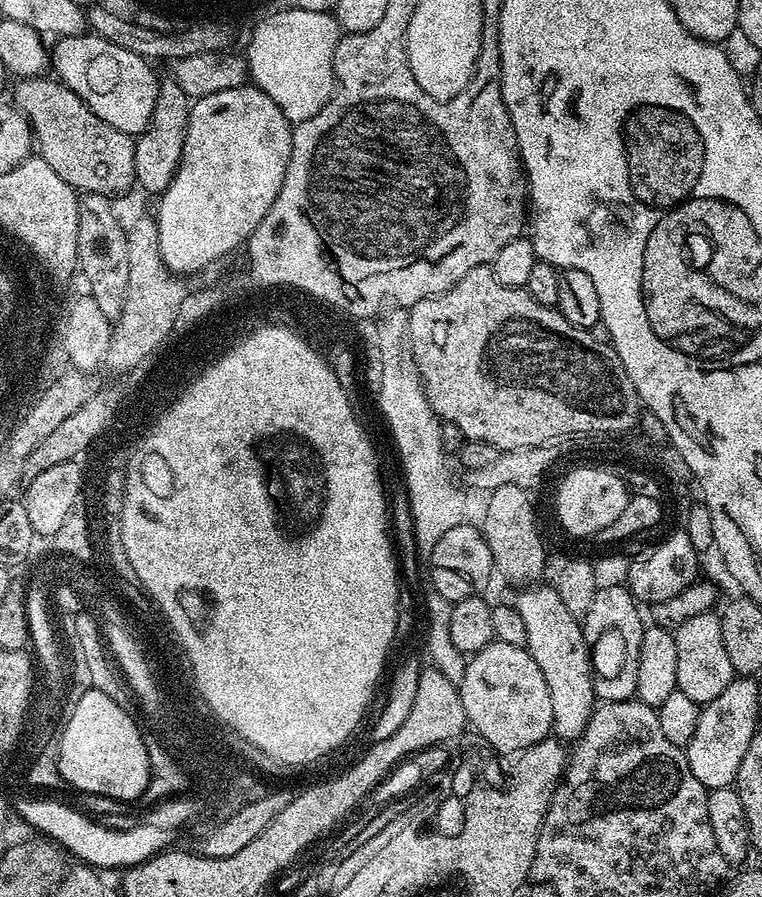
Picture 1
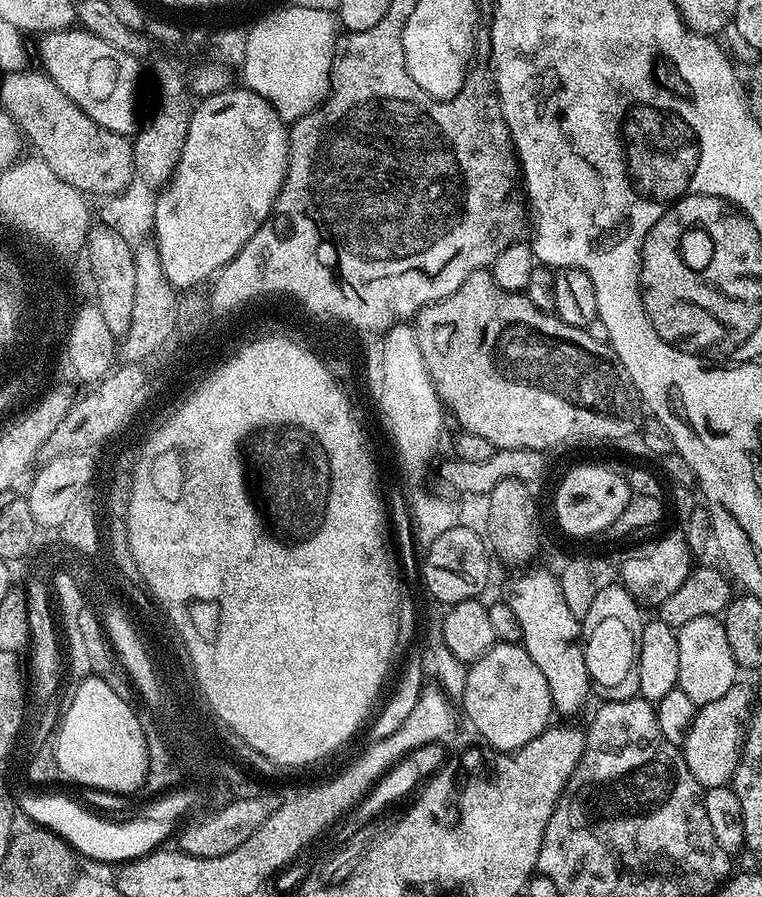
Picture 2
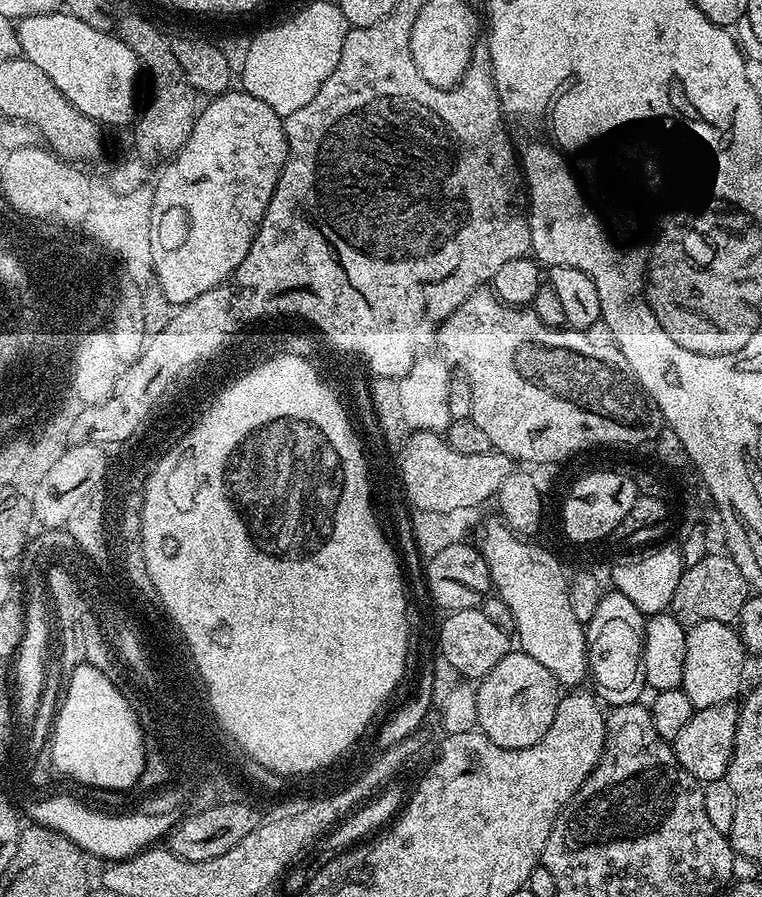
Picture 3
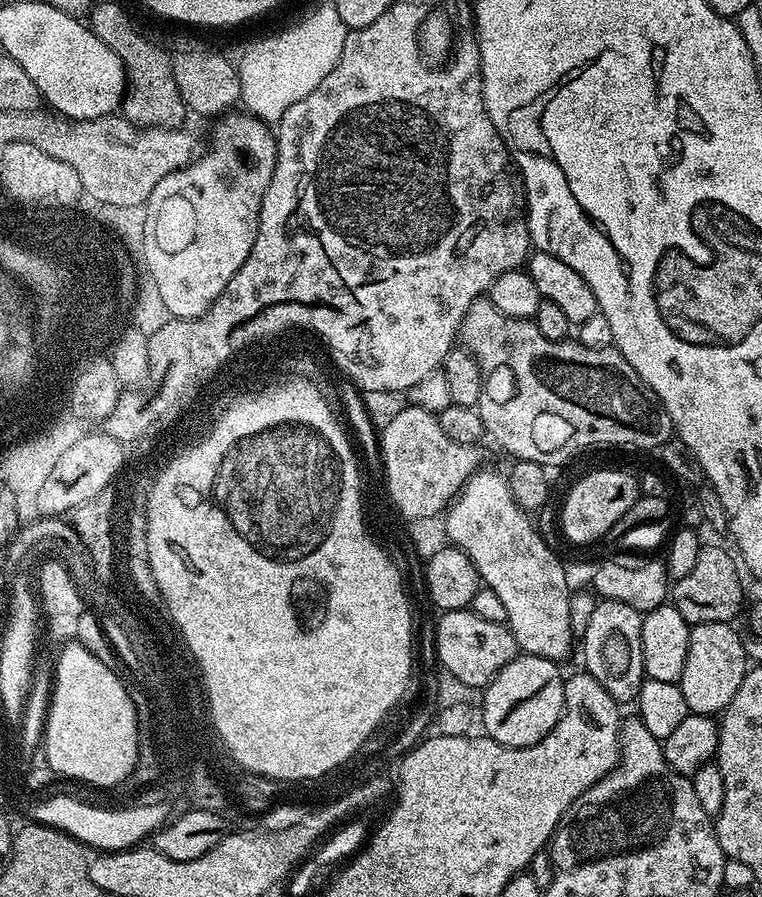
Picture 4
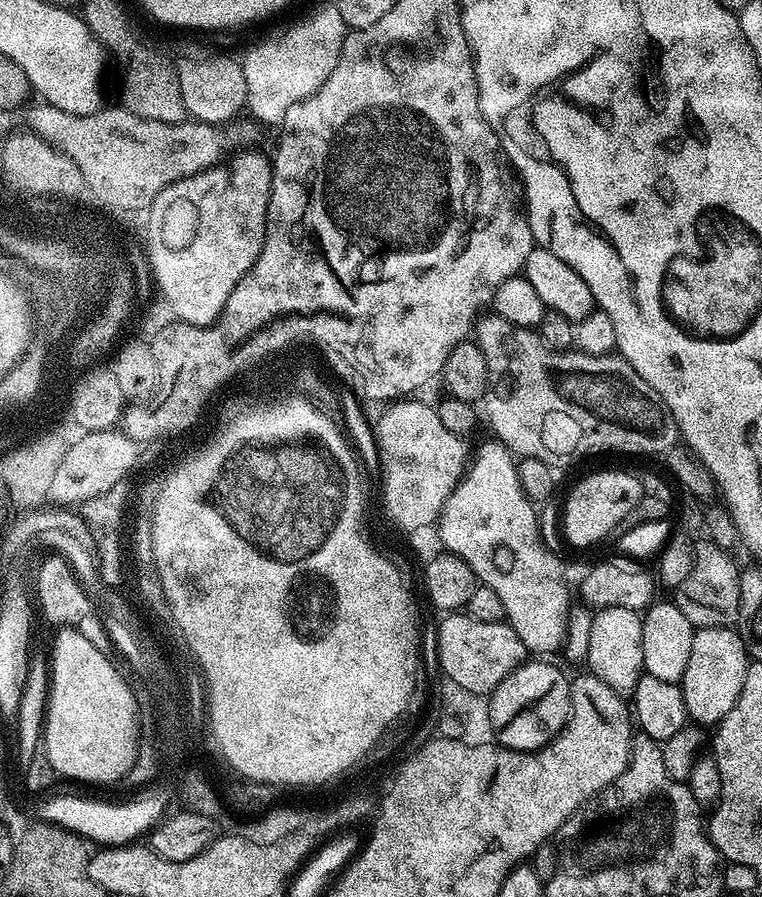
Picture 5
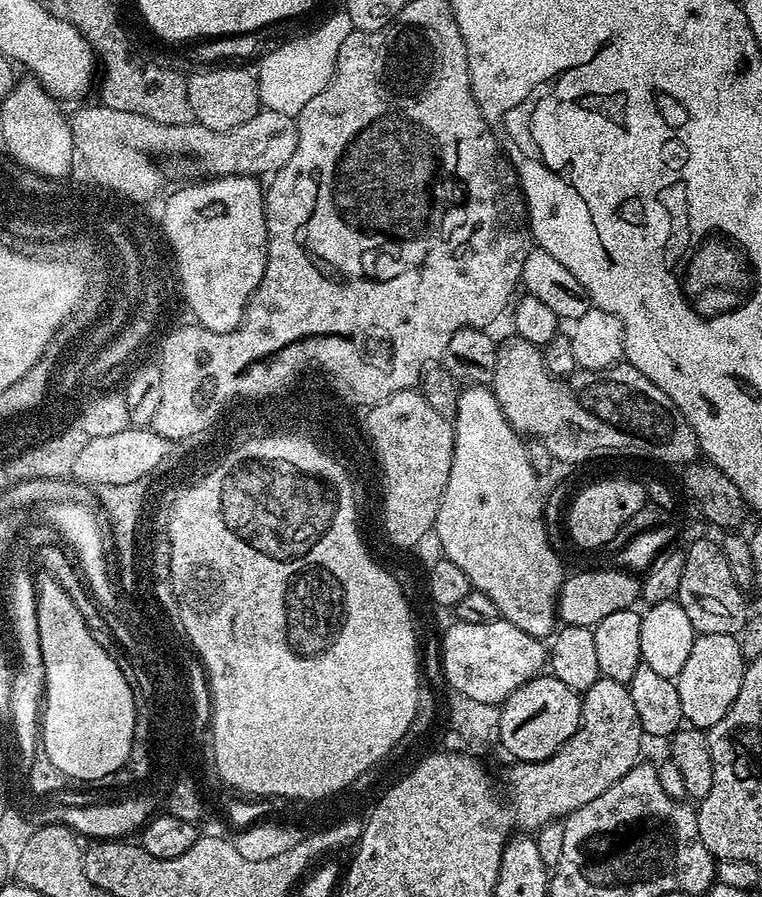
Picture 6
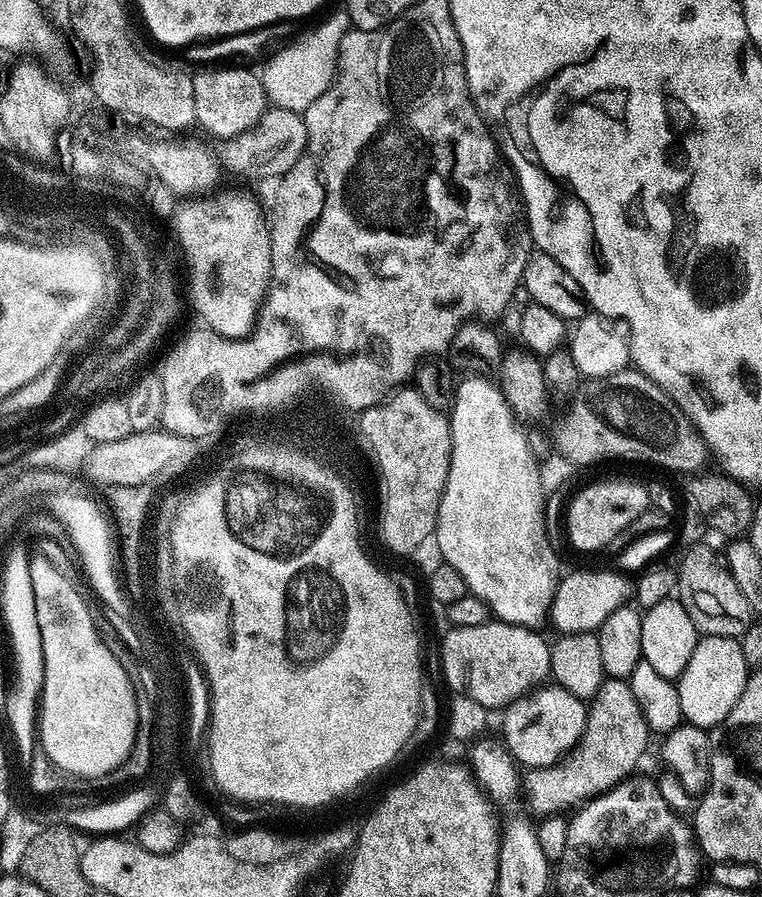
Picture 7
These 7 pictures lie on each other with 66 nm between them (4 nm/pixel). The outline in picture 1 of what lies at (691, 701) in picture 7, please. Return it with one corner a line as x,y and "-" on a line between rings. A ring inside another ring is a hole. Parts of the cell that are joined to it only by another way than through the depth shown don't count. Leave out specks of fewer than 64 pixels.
715,611
703,612
682,622
682,626
674,629
674,646
678,646
676,690
701,706
714,702
714,698
718,698
734,678
730,658
726,658
726,646
722,642
719,615

